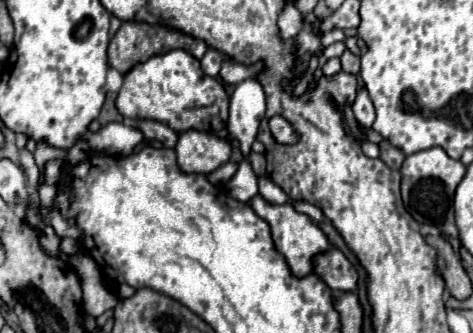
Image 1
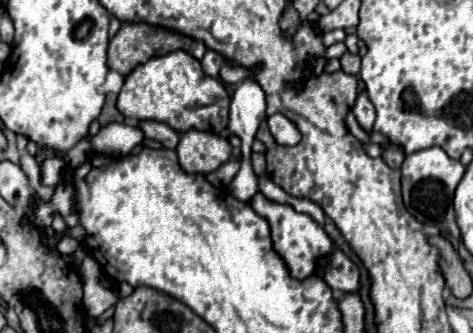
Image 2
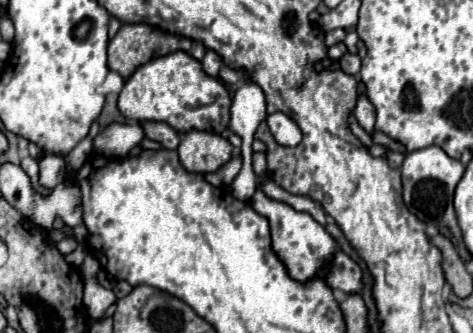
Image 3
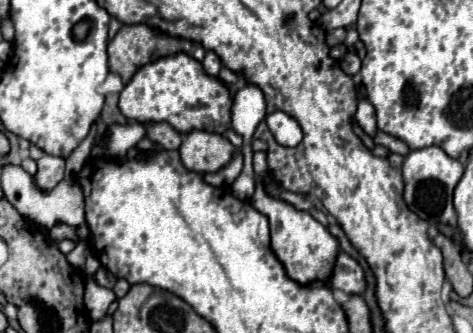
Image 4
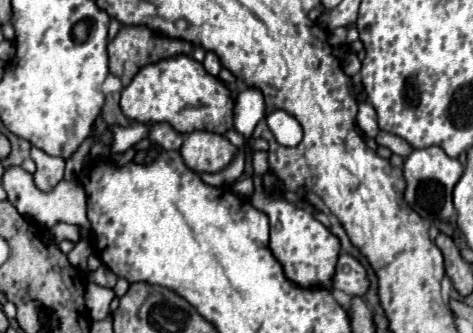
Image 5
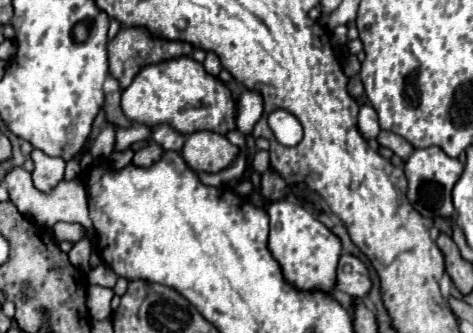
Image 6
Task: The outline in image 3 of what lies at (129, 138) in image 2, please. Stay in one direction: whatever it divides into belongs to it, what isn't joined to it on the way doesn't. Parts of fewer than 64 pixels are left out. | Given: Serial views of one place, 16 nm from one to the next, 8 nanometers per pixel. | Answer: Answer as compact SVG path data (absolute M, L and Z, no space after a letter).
M110 124L94 138L94 148L102 150L110 158L124 158L144 138L144 128L132 124Z

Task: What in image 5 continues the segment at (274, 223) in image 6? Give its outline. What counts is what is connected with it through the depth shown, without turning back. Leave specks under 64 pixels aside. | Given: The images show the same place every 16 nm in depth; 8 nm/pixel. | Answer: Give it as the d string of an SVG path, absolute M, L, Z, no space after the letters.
M260 188L250 198L250 202L270 216L270 250L274 258L280 262L284 276L298 288L332 290L336 262L340 256L340 240L322 222L316 220L314 212L282 198L264 200L264 196L260 196Z

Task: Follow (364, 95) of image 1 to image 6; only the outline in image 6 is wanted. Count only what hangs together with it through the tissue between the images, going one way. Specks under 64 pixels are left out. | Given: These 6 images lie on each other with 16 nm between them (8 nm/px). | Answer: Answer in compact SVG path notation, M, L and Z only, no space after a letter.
M362 104L360 106L360 114L358 114L358 128L362 132L362 136L366 140L372 140L378 136L380 132L380 124L378 124L378 116L376 110L370 104Z

